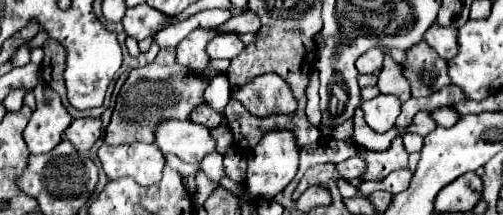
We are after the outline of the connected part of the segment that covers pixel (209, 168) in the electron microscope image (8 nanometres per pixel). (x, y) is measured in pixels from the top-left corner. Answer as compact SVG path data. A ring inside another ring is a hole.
M210 152L208 156L204 156L204 160L202 160L202 170L208 174L210 180L220 182L220 178L224 176L222 154L218 154L218 152Z

